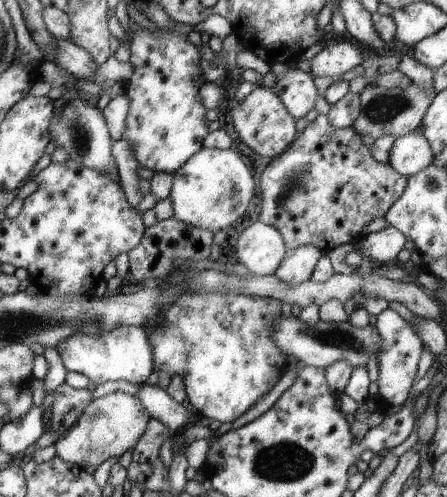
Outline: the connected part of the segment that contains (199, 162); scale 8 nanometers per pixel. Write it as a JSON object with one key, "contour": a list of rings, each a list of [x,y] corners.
{"contour":[[[203,146],[174,173],[169,194],[172,198],[173,217],[184,224],[212,230],[213,233],[227,229],[248,210],[255,188],[250,169],[234,148]]]}

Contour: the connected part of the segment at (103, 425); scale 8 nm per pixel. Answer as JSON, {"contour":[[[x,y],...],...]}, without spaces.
{"contour":[[[116,391],[107,396],[92,400],[64,434],[60,434],[55,443],[57,455],[70,464],[77,464],[80,468],[100,466],[109,458],[119,458],[122,454],[136,448],[138,440],[144,436],[148,428],[150,415],[142,416],[142,402],[136,395],[123,391]]]}

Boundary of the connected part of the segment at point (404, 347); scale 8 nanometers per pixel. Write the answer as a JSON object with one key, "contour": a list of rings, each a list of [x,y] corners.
{"contour":[[[390,307],[380,312],[376,320],[375,327],[382,339],[382,348],[380,348],[380,354],[377,357],[379,370],[379,378],[377,380],[379,385],[378,395],[383,402],[381,411],[386,411],[389,408],[398,408],[412,392],[418,360],[420,360],[420,355],[424,350],[424,344],[417,332],[412,330],[410,323],[400,316],[398,312],[390,309]]]}

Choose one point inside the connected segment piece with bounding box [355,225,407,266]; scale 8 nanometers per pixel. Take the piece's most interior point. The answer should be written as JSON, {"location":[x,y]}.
{"location":[383,247]}

